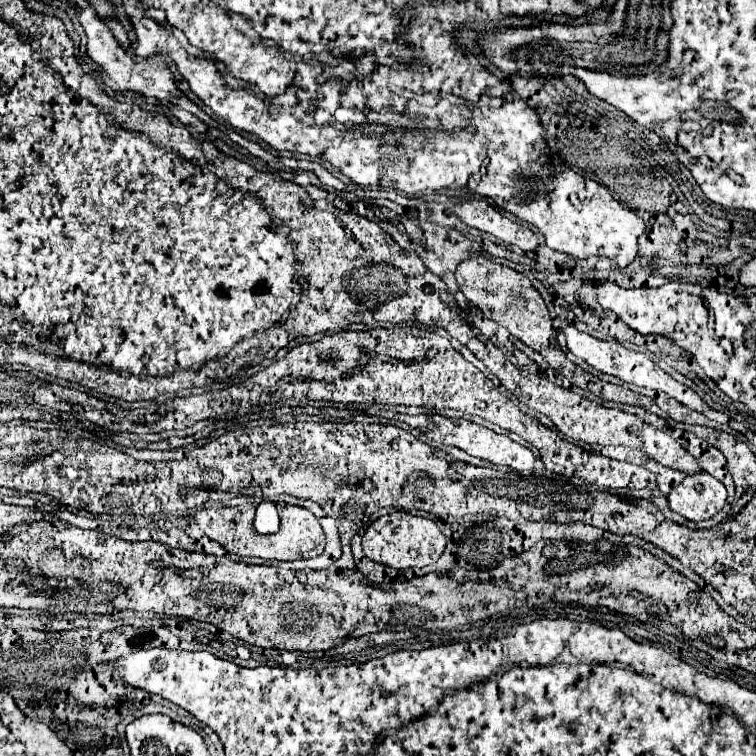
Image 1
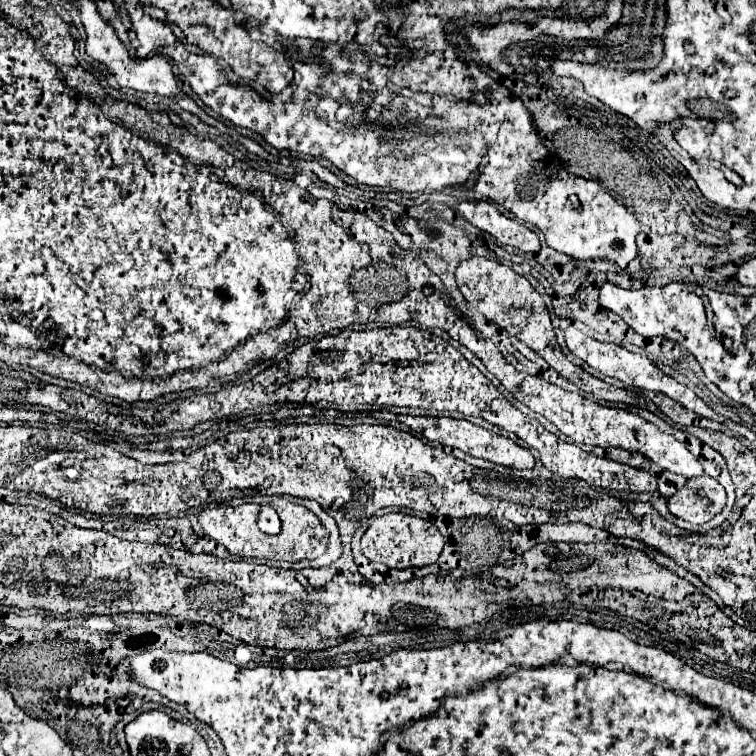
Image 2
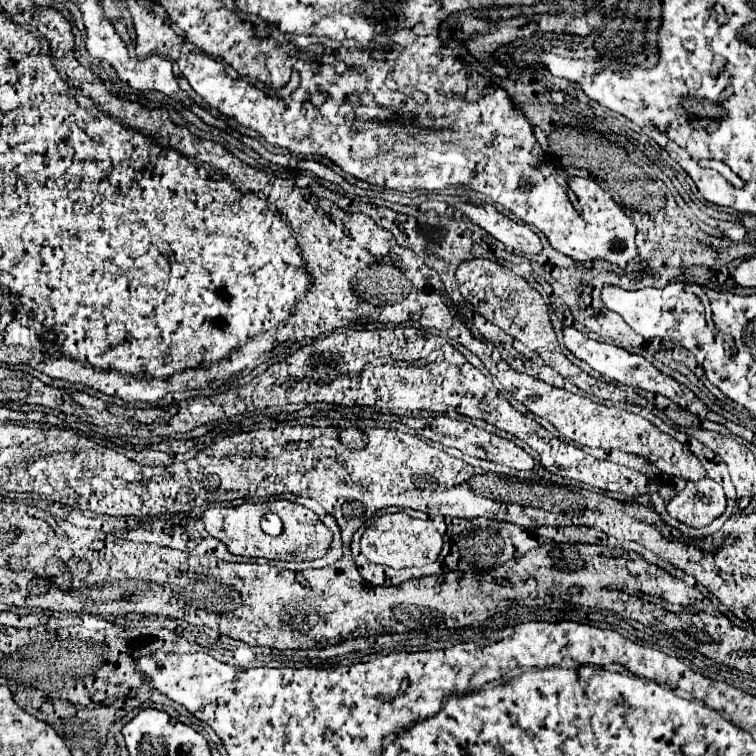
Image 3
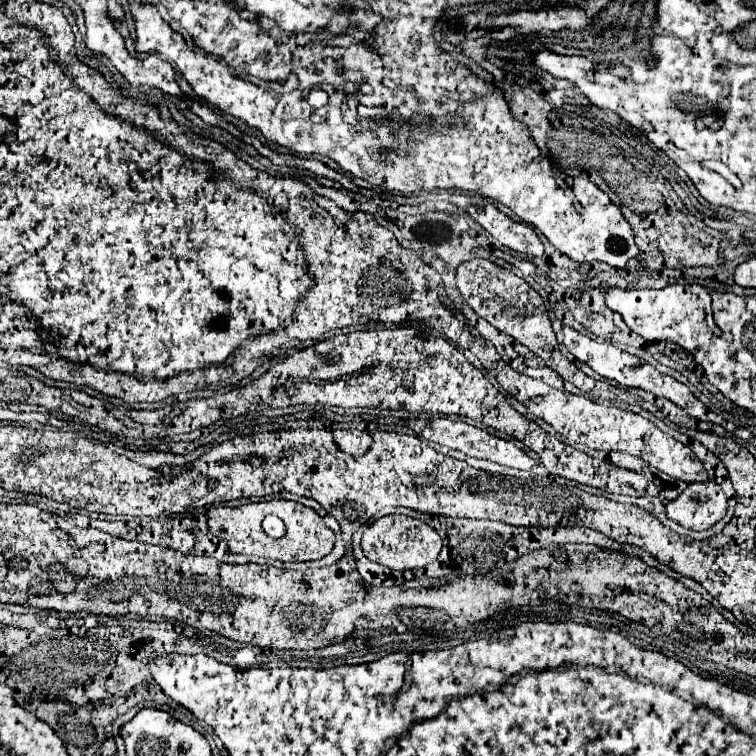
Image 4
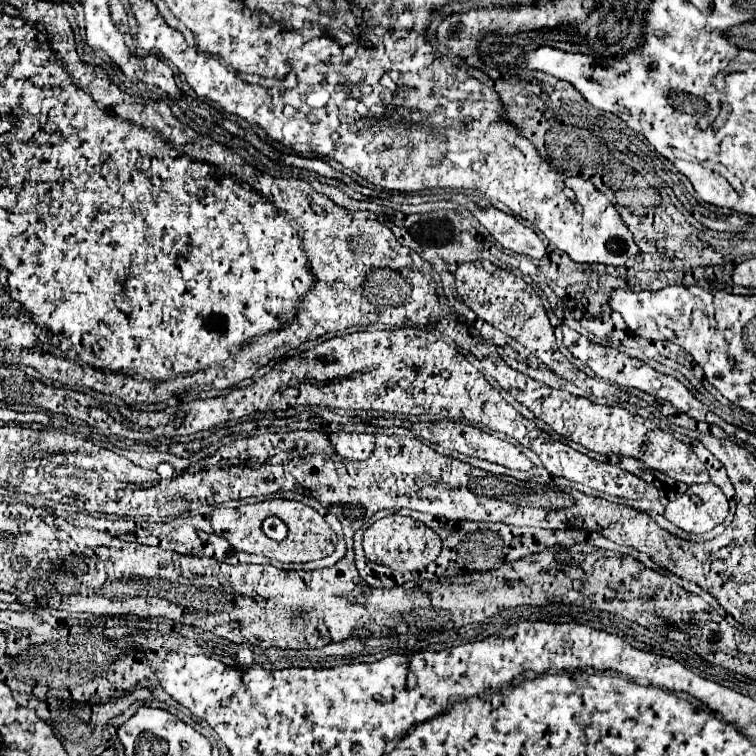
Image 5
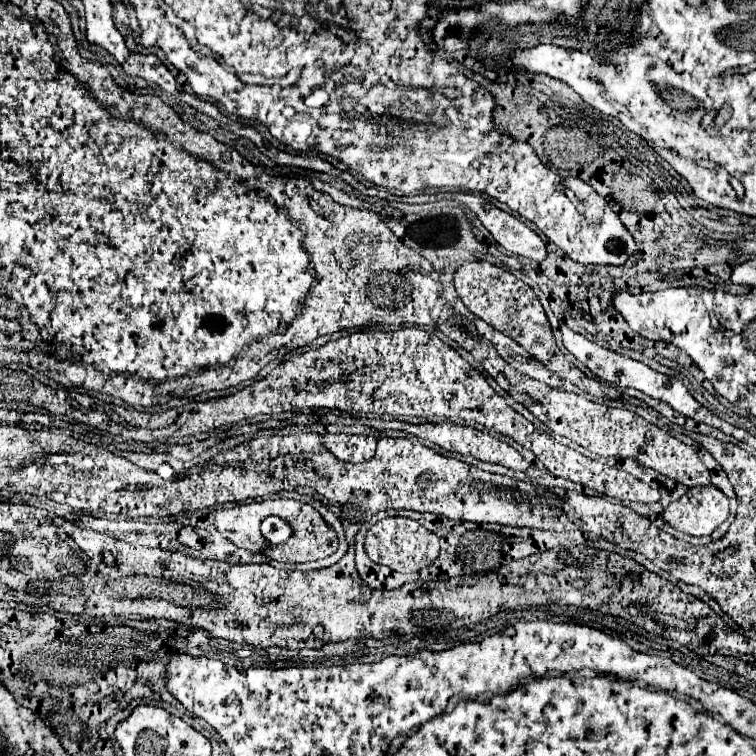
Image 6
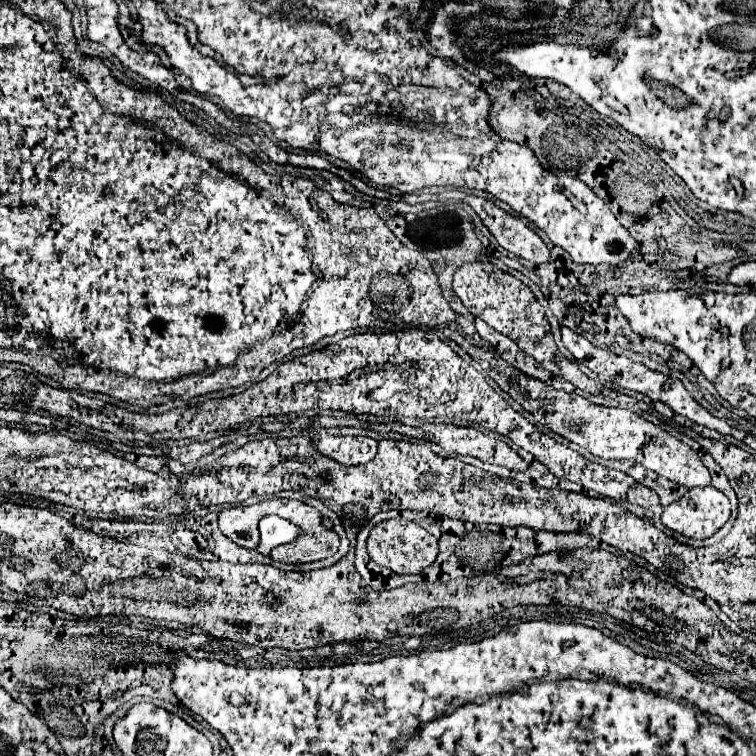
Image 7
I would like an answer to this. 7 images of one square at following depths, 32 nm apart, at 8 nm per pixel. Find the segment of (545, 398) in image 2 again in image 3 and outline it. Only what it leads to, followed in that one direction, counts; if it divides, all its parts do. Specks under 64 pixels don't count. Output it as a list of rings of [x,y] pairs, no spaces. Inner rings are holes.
[[[546,384],[546,396],[542,392],[542,394],[538,394],[538,400],[526,402],[526,406],[532,414],[538,414],[538,416],[546,418],[548,422],[552,422],[556,426],[556,430],[570,442],[590,446],[590,448],[622,450],[622,452],[638,454],[638,456],[646,458],[650,464],[654,464],[658,470],[662,470],[664,474],[670,474],[676,478],[684,478],[684,480],[706,478],[706,472],[704,472],[700,460],[696,460],[696,456],[692,456],[692,452],[686,444],[680,444],[670,434],[664,434],[652,422],[644,420],[638,414],[632,414],[622,408],[614,408],[614,406],[596,404],[580,394],[552,388],[548,384]]]

